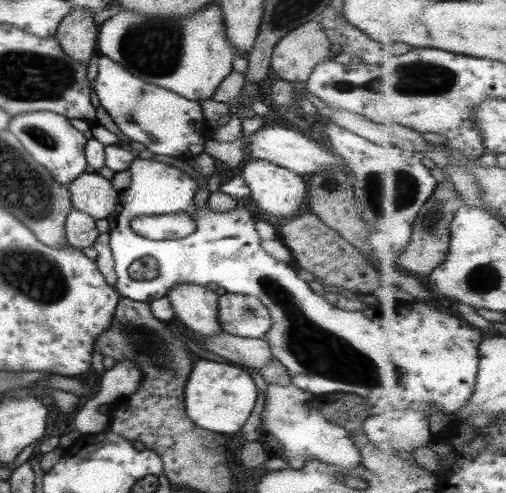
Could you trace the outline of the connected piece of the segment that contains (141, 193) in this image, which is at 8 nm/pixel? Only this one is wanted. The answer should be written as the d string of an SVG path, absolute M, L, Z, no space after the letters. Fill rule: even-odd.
M137 156L132 160L129 171L130 183L129 186L118 192L117 202L114 209L106 216L108 224L108 245L111 251L111 256L114 263L114 273L116 274L114 289L121 297L125 297L135 302L150 303L152 300L165 297L166 292L173 288L176 284L195 284L197 286L207 286L209 282L213 282L224 288L227 293L233 293L238 295L256 296L261 304L269 311L272 316L272 325L269 330L264 334L263 338L268 342L272 358L278 360L285 368L287 376L290 379L290 383L297 388L308 392L309 394L325 394L325 393L337 393L347 392L347 394L355 394L360 396L367 406L367 412L369 416L375 416L380 412L395 412L397 410L413 409L417 412L424 412L425 416L431 416L432 407L442 411L444 416L451 416L453 412L457 414L459 418L459 412L469 407L470 400L472 400L473 393L476 391L476 382L478 372L480 371L480 346L484 343L484 340L488 337L481 329L469 324L468 320L461 318L455 312L447 312L447 310L439 310L421 301L415 301L411 304L406 304L409 308L409 313L413 315L413 318L403 318L403 320L385 320L385 318L377 318L377 312L373 310L373 318L371 322L365 318L365 311L363 310L343 310L342 308L333 306L326 301L323 296L319 296L312 288L309 288L304 281L299 279L296 273L287 266L286 263L277 262L271 258L260 245L260 238L257 236L257 231L253 230L253 220L251 220L251 214L243 208L234 208L224 212L213 212L207 207L207 203L198 205L195 201L197 197L197 184L193 179L187 176L183 171L180 171L173 166L161 163L159 159L139 159ZM173 212L187 212L189 216L195 222L195 230L190 234L187 234L184 238L179 239L167 239L167 240L149 240L142 236L137 236L129 227L129 220L135 218L137 215L149 216L156 214L171 214Z

